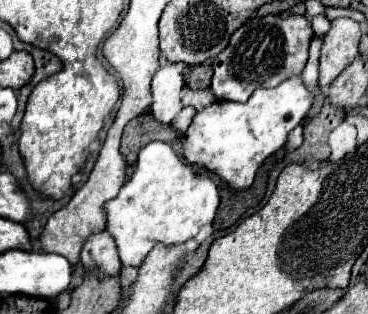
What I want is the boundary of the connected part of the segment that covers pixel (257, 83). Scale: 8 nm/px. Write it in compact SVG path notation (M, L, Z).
M265 16L247 20L229 40L227 48L213 60L211 92L219 100L245 102L255 88L277 86L283 80L303 72L307 64L307 50L313 38L311 22L305 16Z

